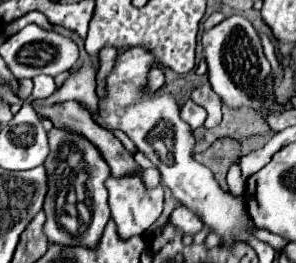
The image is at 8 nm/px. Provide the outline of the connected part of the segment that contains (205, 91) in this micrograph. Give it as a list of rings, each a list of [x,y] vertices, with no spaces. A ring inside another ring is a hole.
[[[204,84],[204,86],[198,86],[194,92],[192,92],[192,100],[196,104],[200,104],[206,112],[208,112],[208,118],[204,122],[206,128],[214,128],[220,124],[220,108],[222,108],[222,102],[218,98],[218,94],[210,88],[210,84]]]

